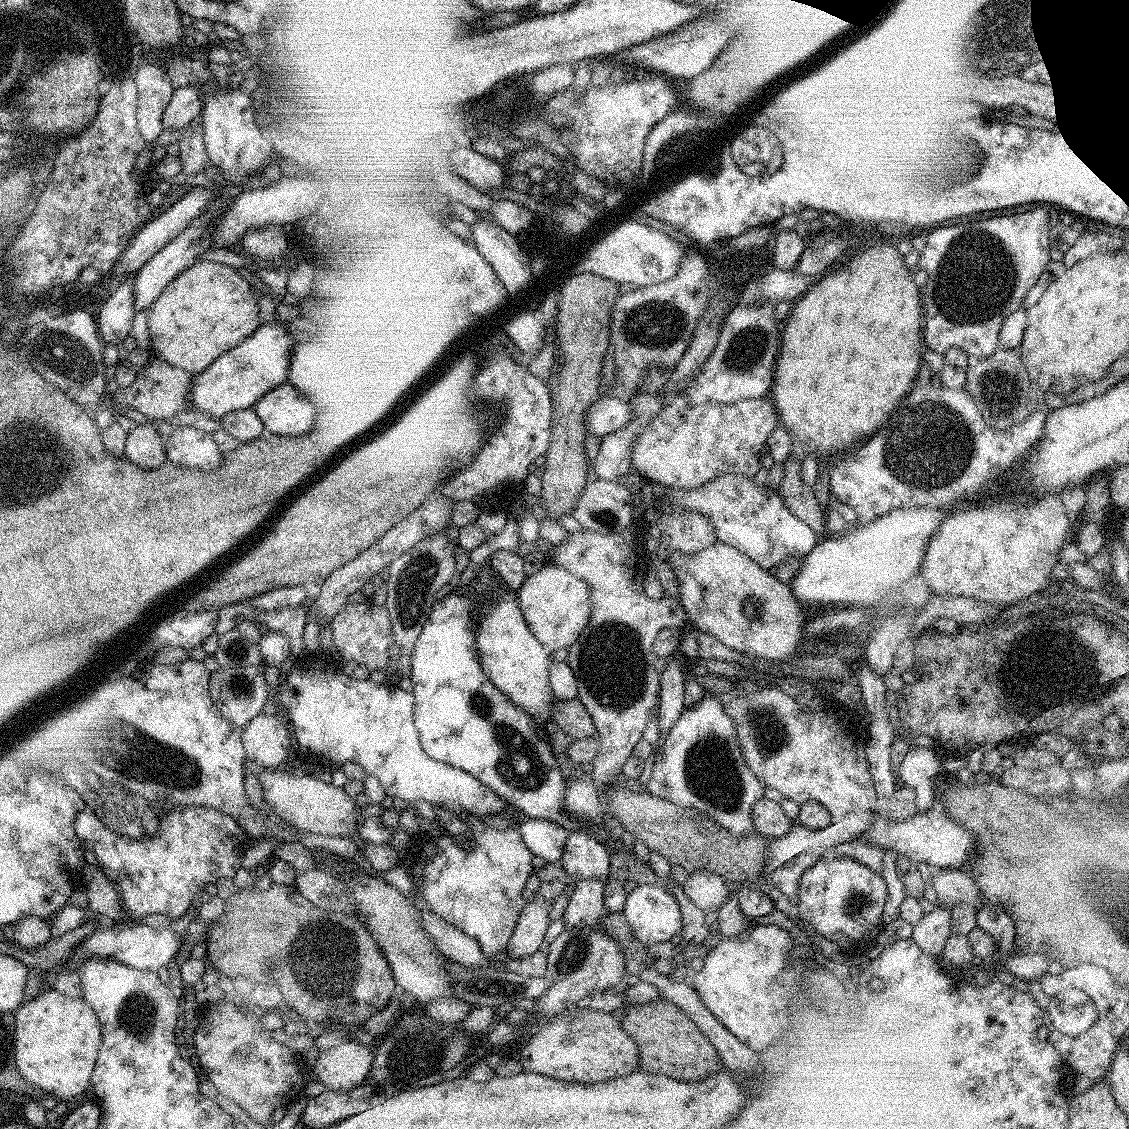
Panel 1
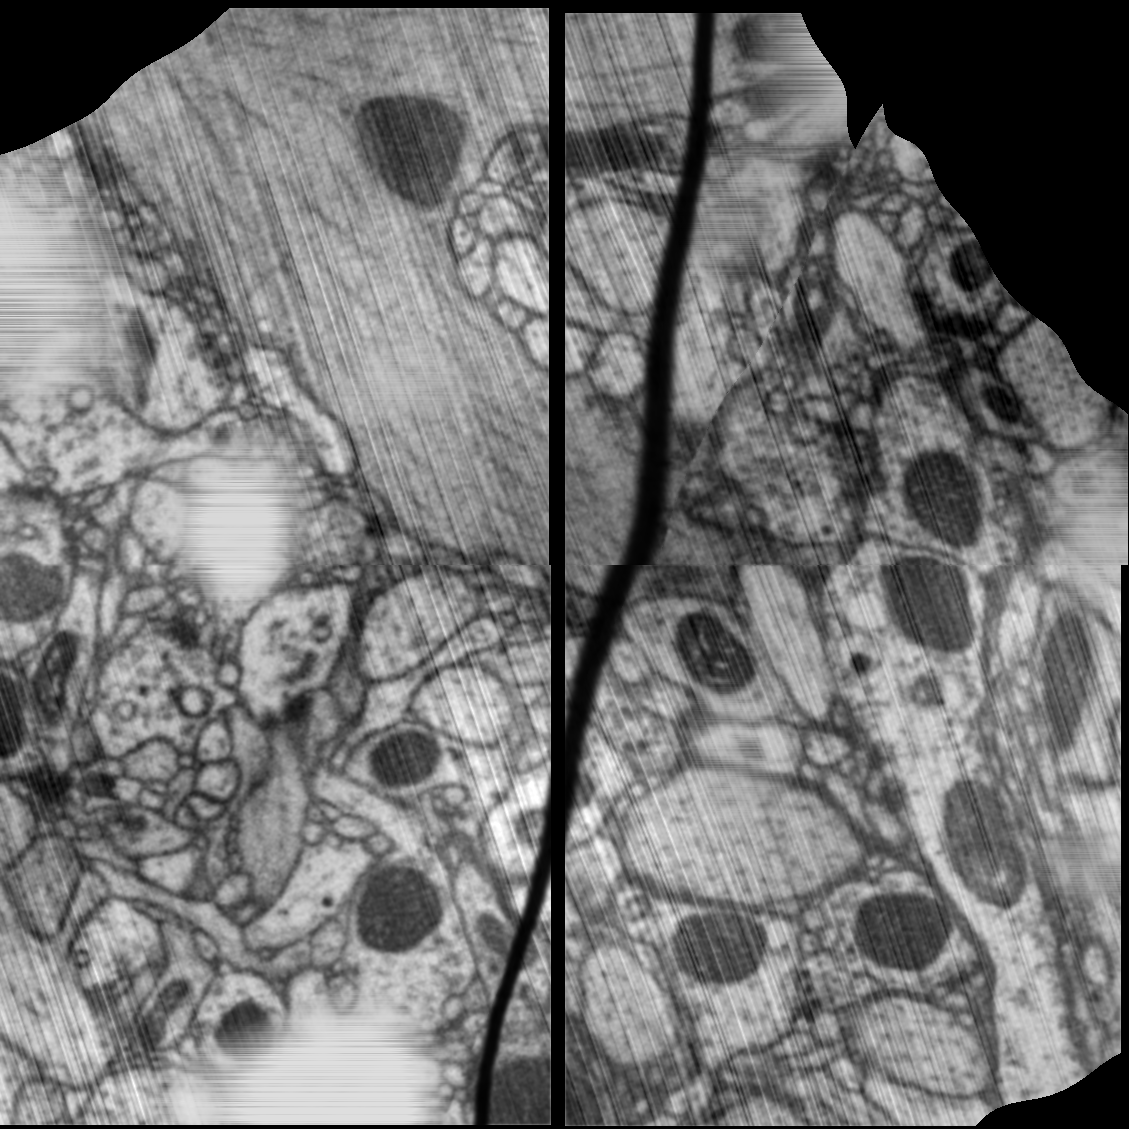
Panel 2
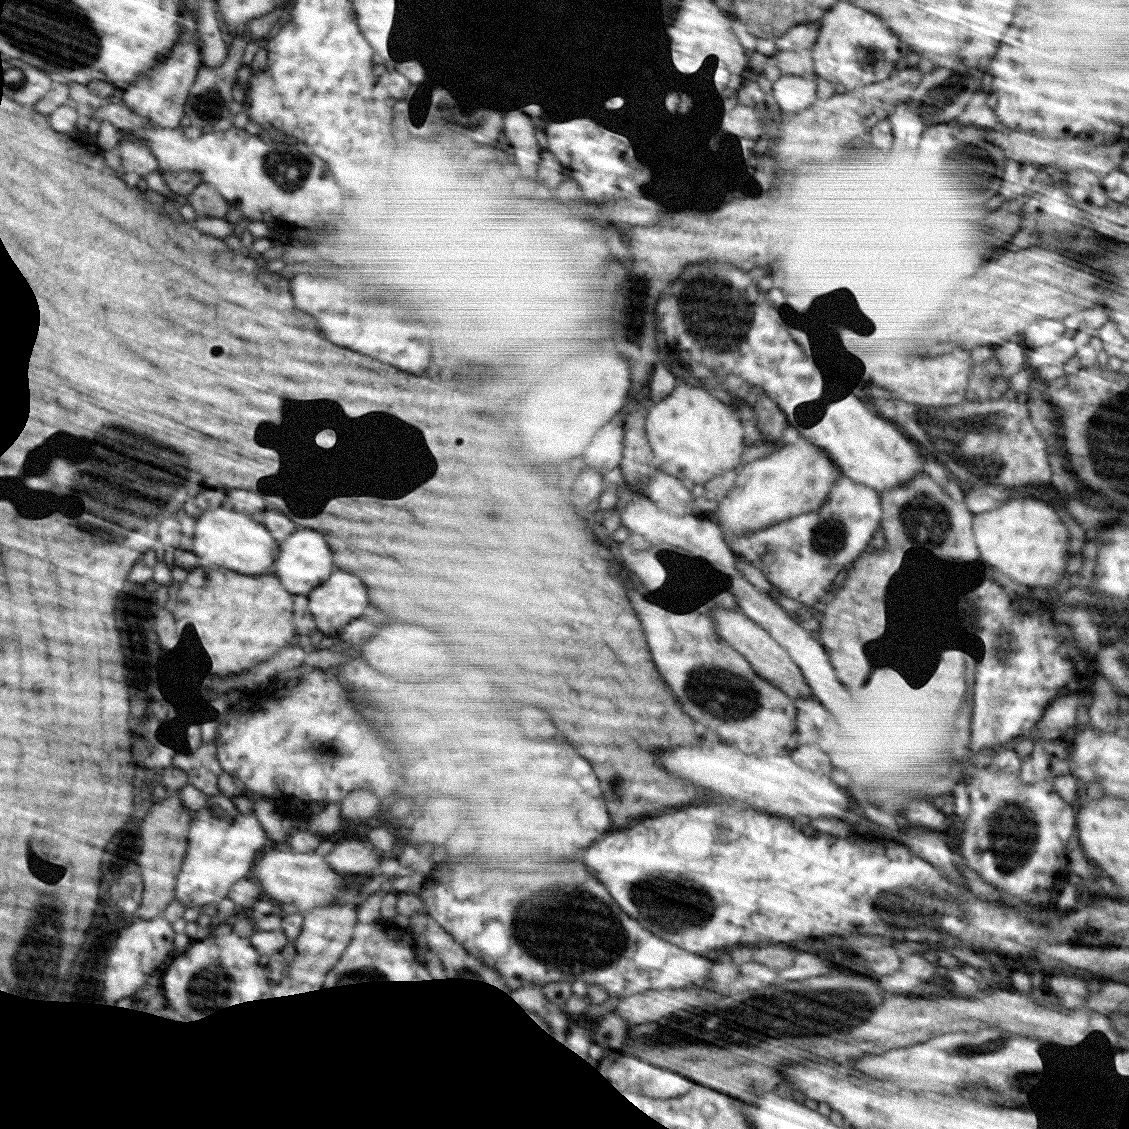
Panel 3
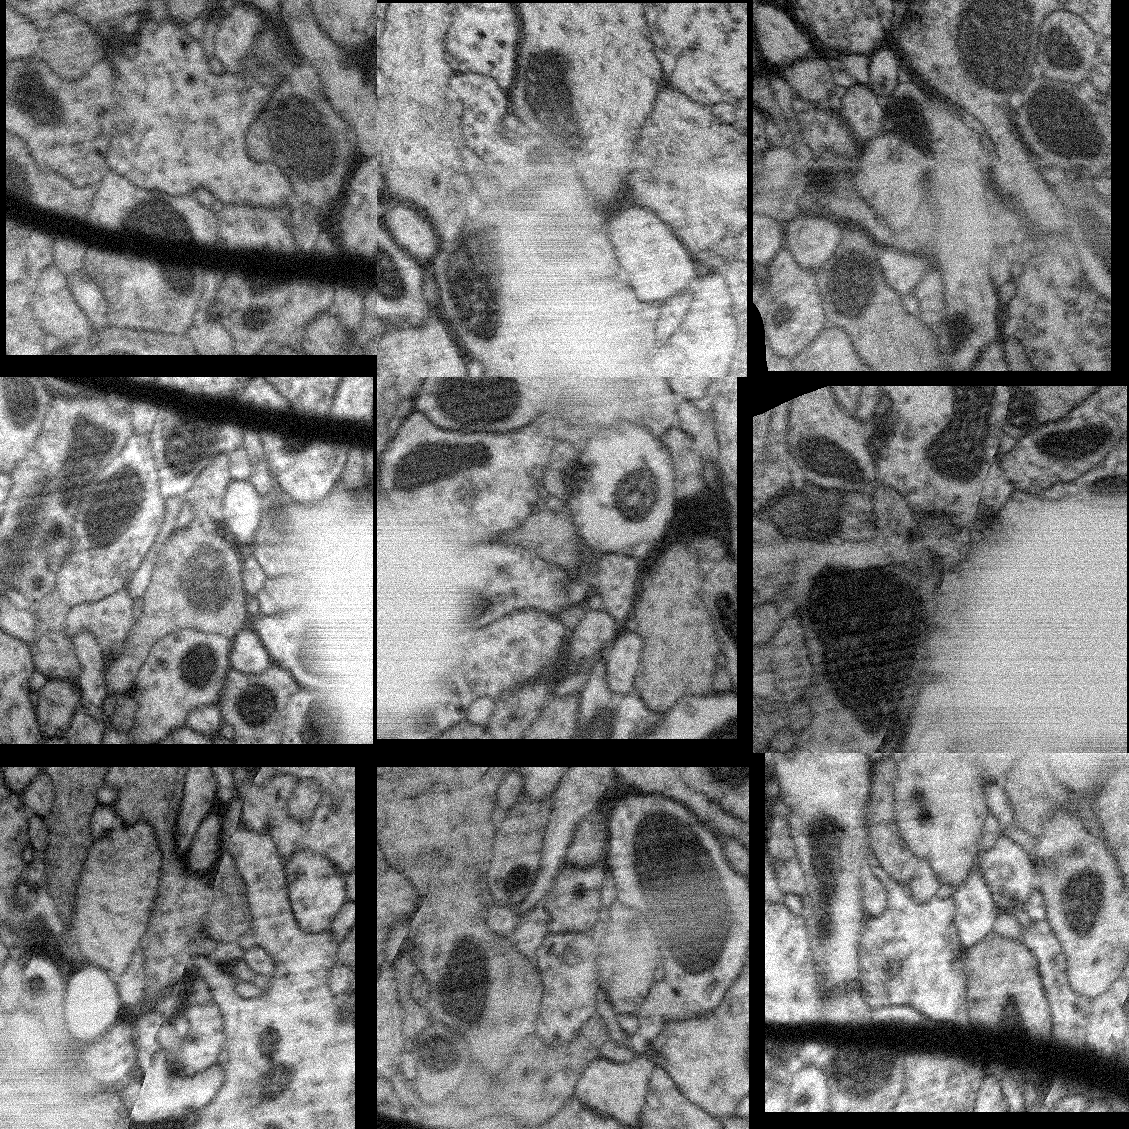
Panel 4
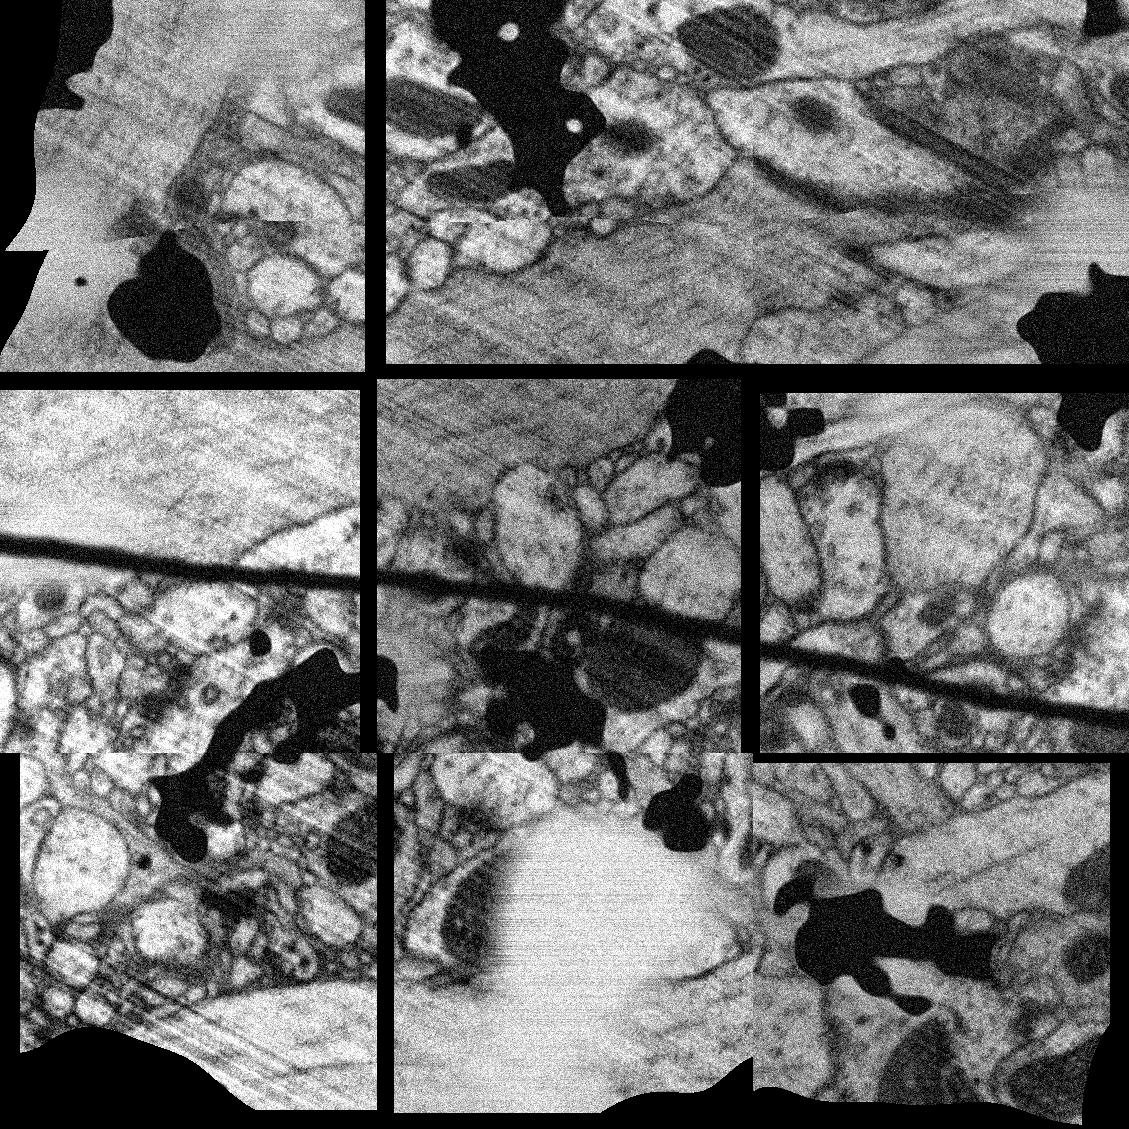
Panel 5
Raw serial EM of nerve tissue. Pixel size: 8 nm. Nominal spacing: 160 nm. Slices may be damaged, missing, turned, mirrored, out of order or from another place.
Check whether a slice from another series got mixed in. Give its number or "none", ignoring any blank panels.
4

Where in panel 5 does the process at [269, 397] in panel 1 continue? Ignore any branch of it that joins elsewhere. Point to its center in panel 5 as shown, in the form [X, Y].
[358, 294]

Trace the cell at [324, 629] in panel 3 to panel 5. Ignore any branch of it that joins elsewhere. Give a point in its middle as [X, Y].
[431, 265]

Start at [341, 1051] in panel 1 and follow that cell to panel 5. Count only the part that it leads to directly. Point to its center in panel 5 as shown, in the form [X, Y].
[334, 920]

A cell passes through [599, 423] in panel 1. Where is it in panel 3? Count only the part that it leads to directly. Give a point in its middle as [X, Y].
[770, 659]

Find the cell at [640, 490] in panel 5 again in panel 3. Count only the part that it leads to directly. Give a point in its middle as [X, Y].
[701, 536]

